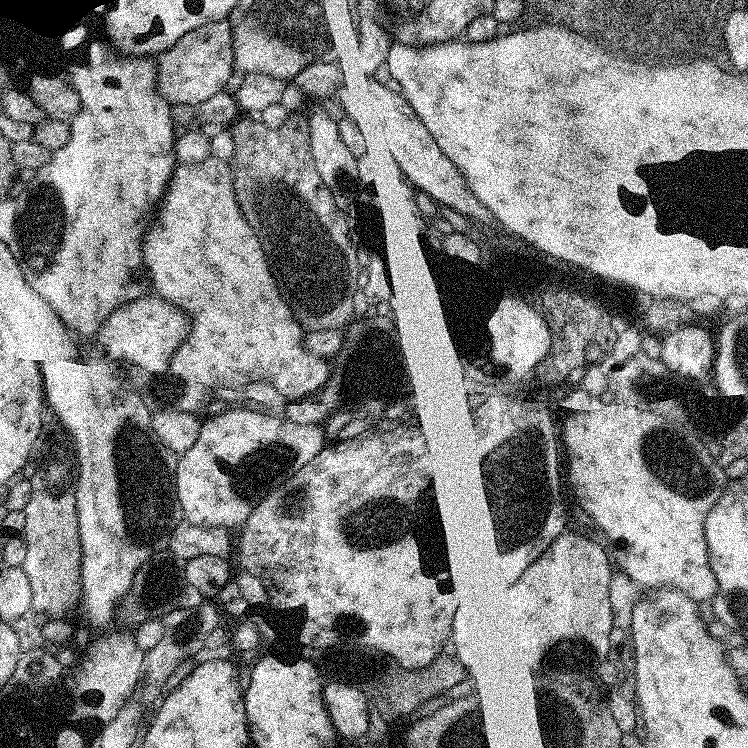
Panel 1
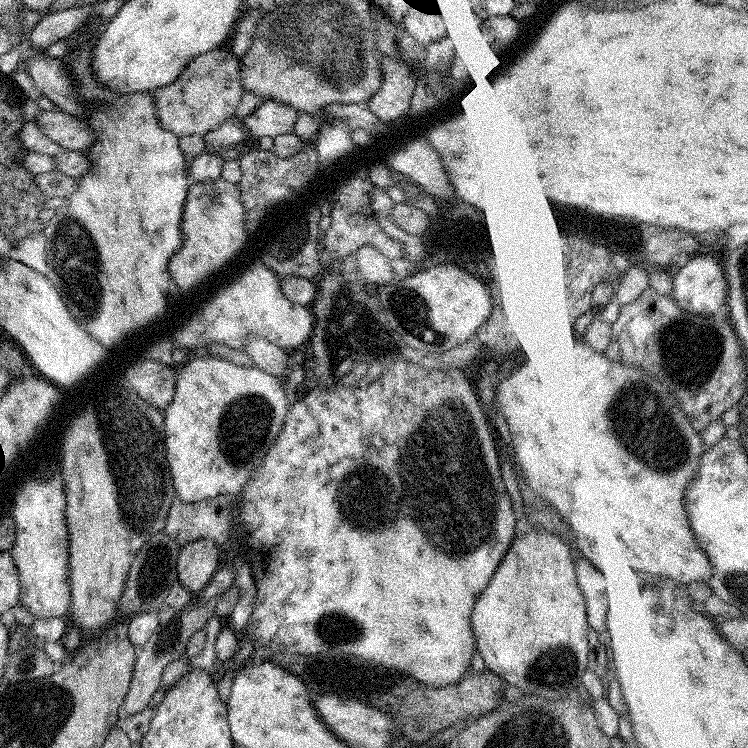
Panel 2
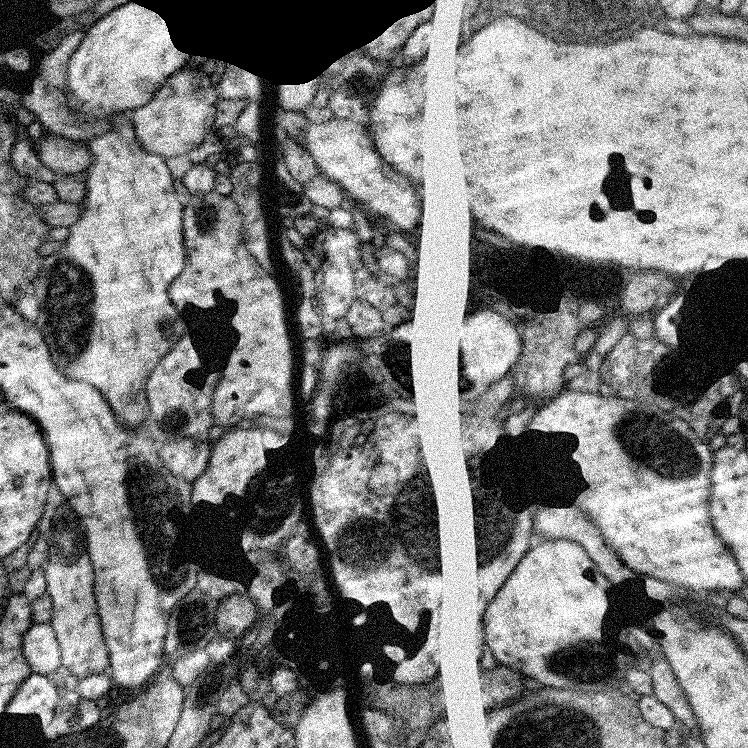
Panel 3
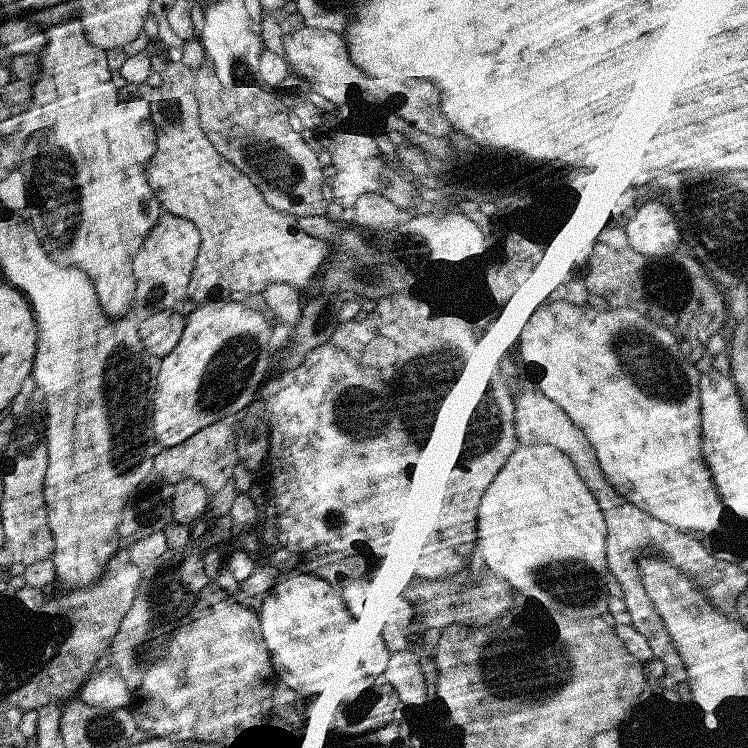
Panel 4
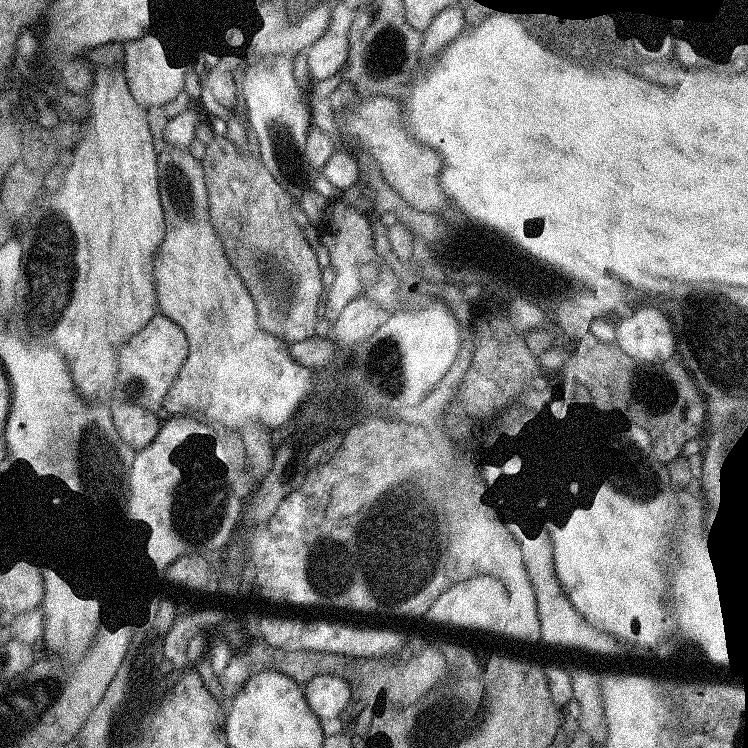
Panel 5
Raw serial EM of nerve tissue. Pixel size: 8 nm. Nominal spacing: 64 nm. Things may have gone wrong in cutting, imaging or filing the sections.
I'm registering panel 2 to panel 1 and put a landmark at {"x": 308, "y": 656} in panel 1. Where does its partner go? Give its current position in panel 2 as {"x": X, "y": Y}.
{"x": 288, "y": 665}

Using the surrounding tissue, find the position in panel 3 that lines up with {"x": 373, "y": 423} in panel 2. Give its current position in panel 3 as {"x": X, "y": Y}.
{"x": 369, "y": 477}

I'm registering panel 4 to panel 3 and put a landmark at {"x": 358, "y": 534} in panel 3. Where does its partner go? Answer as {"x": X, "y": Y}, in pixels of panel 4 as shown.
{"x": 352, "y": 401}

